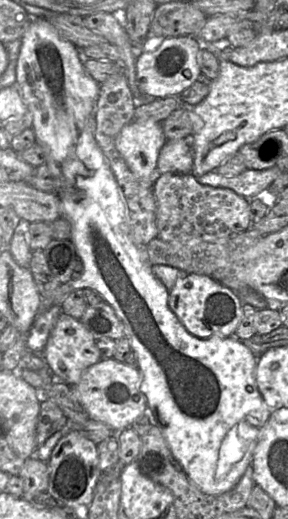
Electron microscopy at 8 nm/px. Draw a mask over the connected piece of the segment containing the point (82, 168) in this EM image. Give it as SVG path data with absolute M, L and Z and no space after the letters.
M32 17L27 29L25 30L24 34L21 37L21 47L18 55L18 60L17 60L17 65L16 65L16 83L20 86L20 91L22 98L26 105L28 106L29 112L31 112L32 117L33 117L33 124L32 128L35 132L36 136L36 141L40 143L46 150L47 150L47 166L50 166L50 169L54 176L57 178L57 191L56 192L51 192L51 193L56 193L60 199L60 212L61 212L61 217L66 218L72 227L72 236L71 236L71 241L75 246L78 258L82 260L83 266L84 266L84 271L80 279L74 281L73 288L76 290L79 289L84 289L84 288L91 288L99 292L102 297L104 298L105 302L107 302L115 311L118 319L123 323L124 325L124 332L125 332L125 337L128 338L130 345L132 349L136 352L138 361L139 361L139 372L141 374L141 380L140 380L140 391L145 395L145 398L147 400L147 407L149 407L155 417L156 420L156 425L160 427L162 430L162 433L166 439L166 442L172 452L173 457L175 460L179 463L183 471L186 473L186 475L189 477L189 479L204 493L209 494L209 495L220 495L223 494L229 490L231 490L240 480L240 478L243 476L245 473L246 469L251 465L252 462L252 455L254 448L259 440L260 432L263 428L263 426L268 422L269 417L270 417L270 412L268 410L267 405L265 404L259 390L257 387L257 382L256 382L256 366L257 366L257 356L253 354L253 352L238 338L231 336L231 337L223 337L220 335L213 335L209 338L206 339L201 339L198 338L191 333L189 333L186 328L183 326L183 324L179 321L177 316L172 312L172 310L169 308L168 305L168 300L169 300L169 291L167 288L163 285L163 283L154 275L152 271L152 265L149 261L149 257L147 254L147 250L143 248L143 246L139 246L135 244L132 239L130 238L130 235L128 233L128 219L127 219L127 210L126 207L120 197L119 194L119 189L118 185L116 182L116 179L109 168L107 161L96 141L95 138L95 129L96 129L96 108L97 108L97 101L99 97L99 92L100 92L100 84L95 81L85 70L84 65L82 64L82 59L81 59L81 50L82 49L77 49L77 47L71 43L70 41L62 38L56 28L46 19L42 17Z

